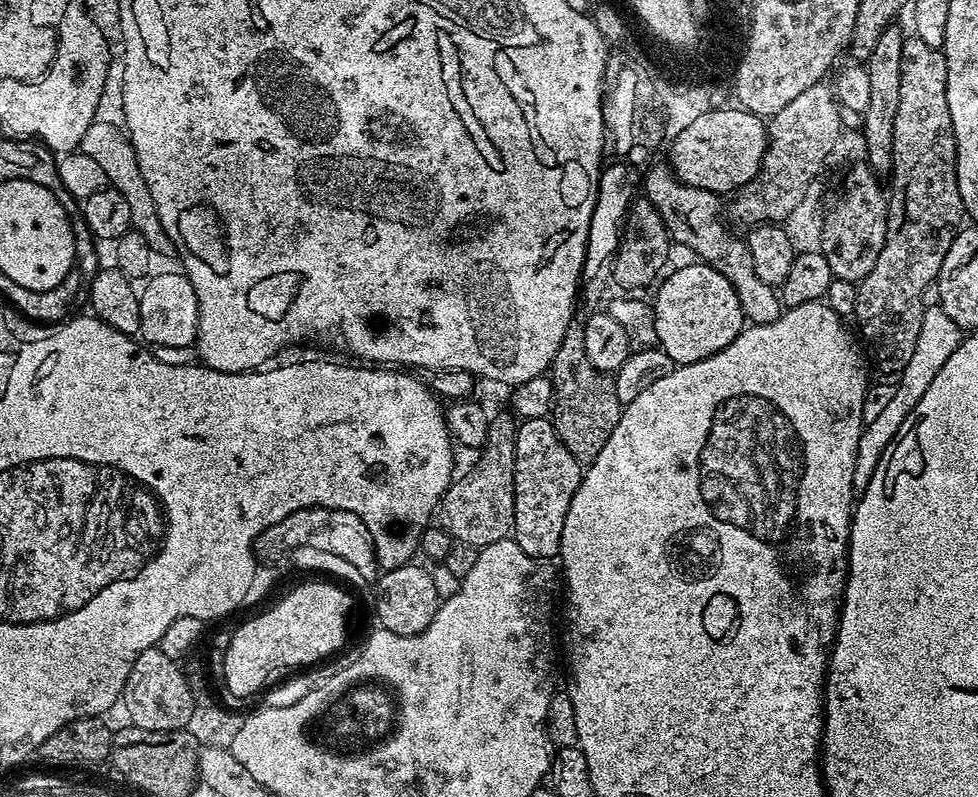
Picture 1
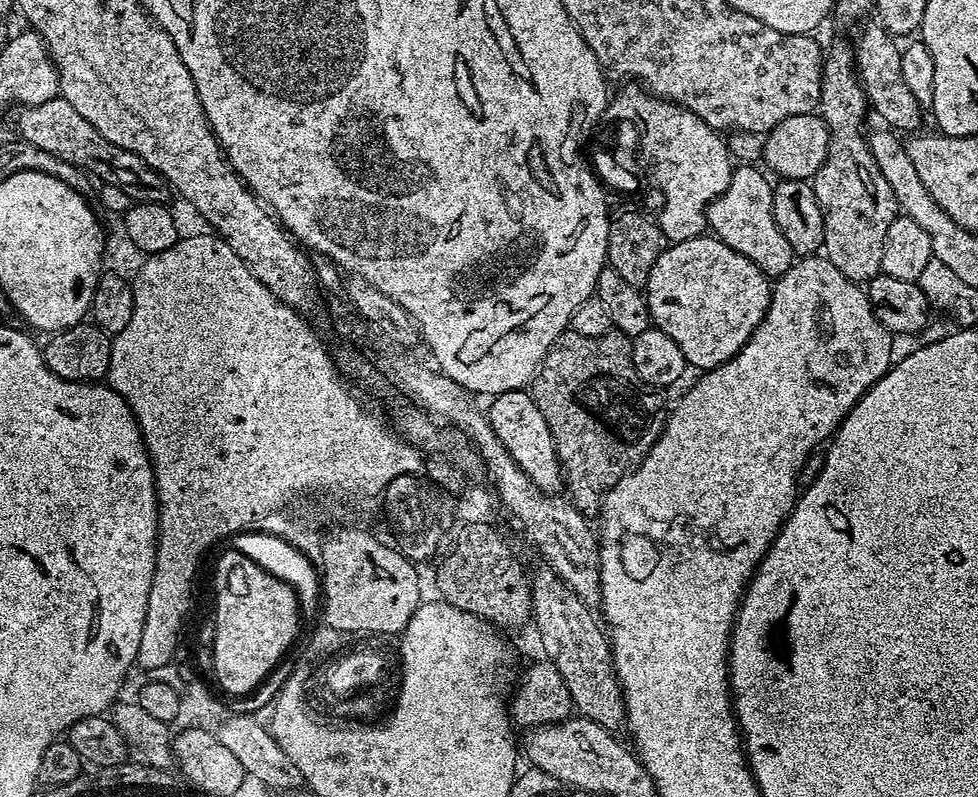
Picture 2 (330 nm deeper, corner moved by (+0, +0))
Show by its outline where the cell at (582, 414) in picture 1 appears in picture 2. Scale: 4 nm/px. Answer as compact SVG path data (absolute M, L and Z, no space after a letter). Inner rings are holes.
M615 330L598 338L564 331L540 363L530 391L538 410L542 410L542 418L546 418L546 426L550 426L560 468L564 472L567 499L585 517L595 517L605 494L644 459L660 436L666 419L666 407L660 397L663 395L638 378L638 370L634 370L632 361L632 340Z

